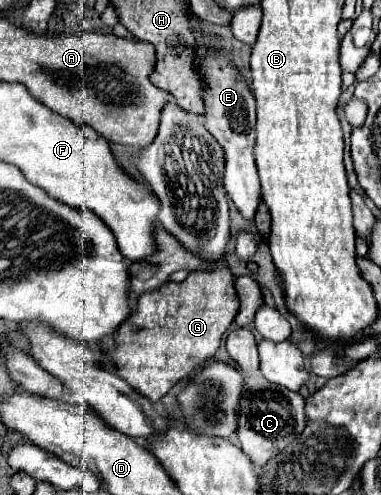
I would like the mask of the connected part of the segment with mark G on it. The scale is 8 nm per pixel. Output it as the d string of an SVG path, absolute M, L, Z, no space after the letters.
M220 265L212 271L192 271L182 283L168 281L160 289L142 293L136 299L130 319L120 325L112 339L104 341L104 361L110 361L116 375L126 379L138 393L158 401L180 379L192 373L196 365L214 357L238 309L240 299L236 299L230 267Z

